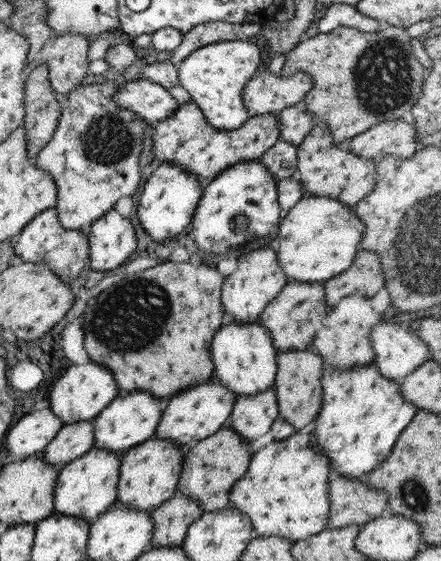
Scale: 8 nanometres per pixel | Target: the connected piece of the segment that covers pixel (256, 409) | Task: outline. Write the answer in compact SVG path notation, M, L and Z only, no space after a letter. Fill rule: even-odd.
M271 385L255 395L237 397L224 427L236 431L250 449L251 442L267 433L277 416L277 400Z

